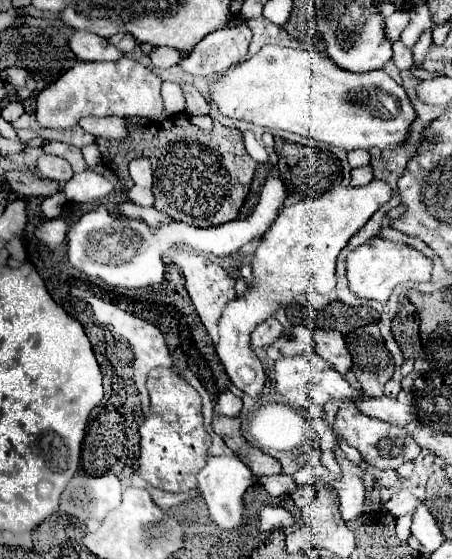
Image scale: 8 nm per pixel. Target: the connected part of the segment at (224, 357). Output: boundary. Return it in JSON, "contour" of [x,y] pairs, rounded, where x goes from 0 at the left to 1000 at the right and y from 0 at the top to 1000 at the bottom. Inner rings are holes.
{"contour":[[[823,324],[805,335],[739,335],[726,345],[715,345],[704,352],[677,352],[650,363],[650,367],[628,367],[619,374],[619,385],[602,399],[602,406],[584,417],[562,460],[558,460],[558,492],[562,503],[553,503],[549,521],[540,531],[522,531],[496,549],[496,560],[482,574],[482,596],[487,606],[478,614],[478,631],[509,674],[509,682],[553,710],[571,710],[584,696],[588,685],[588,667],[566,639],[566,631],[553,624],[553,596],[566,589],[566,581],[584,578],[588,571],[606,567],[615,553],[628,553],[646,542],[677,546],[686,538],[690,524],[730,524],[743,510],[739,496],[739,474],[748,453],[761,445],[770,428],[810,403],[810,395],[823,388],[823,381],[845,370],[850,363],[863,360],[867,338],[850,324]]]}

